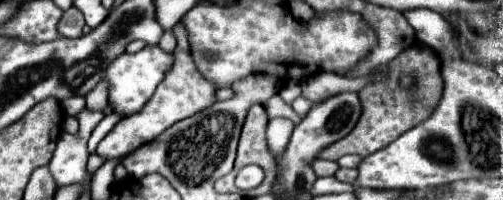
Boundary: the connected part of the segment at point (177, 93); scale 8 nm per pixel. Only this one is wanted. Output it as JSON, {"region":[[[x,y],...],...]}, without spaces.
{"region":[[[179,22],[173,26],[173,32],[177,36],[177,48],[175,48],[175,64],[167,72],[165,80],[157,86],[153,98],[145,104],[145,110],[139,110],[137,114],[131,114],[129,118],[121,118],[113,129],[97,146],[97,154],[107,160],[121,160],[125,158],[133,148],[139,148],[147,140],[153,140],[157,134],[165,132],[165,128],[173,126],[179,120],[185,120],[209,106],[215,104],[215,86],[197,70],[195,62],[191,60],[191,50],[189,50],[189,40],[187,40],[187,30]]]}

